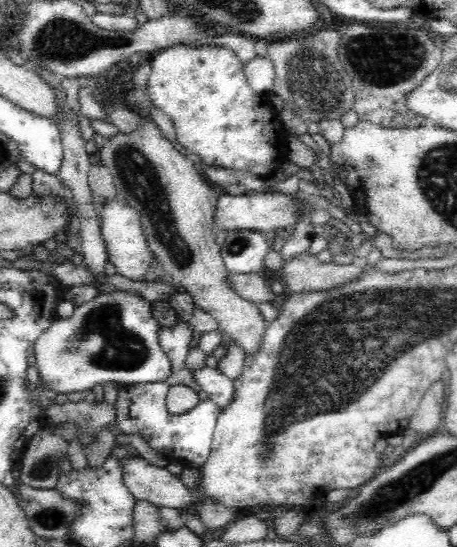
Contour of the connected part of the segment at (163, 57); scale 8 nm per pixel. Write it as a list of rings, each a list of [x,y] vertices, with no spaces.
[[[203,45],[199,48],[194,46],[171,46],[165,50],[159,51],[155,57],[149,60],[149,65],[151,68],[151,74],[147,81],[145,87],[134,87],[129,91],[127,95],[126,104],[123,105],[130,111],[135,112],[139,115],[148,115],[151,111],[151,107],[157,107],[169,117],[173,122],[175,128],[175,133],[177,134],[177,141],[180,146],[189,150],[190,153],[195,153],[195,155],[201,158],[201,164],[206,164],[207,166],[226,168],[233,170],[241,170],[244,172],[249,172],[250,174],[257,175],[261,179],[273,176],[276,172],[281,170],[282,164],[287,160],[288,154],[285,148],[285,139],[288,137],[288,133],[282,128],[280,123],[278,111],[269,101],[267,94],[261,92],[253,92],[250,88],[250,84],[247,80],[246,65],[240,61],[240,59],[235,55],[235,52],[228,47],[215,47],[209,45]]]

